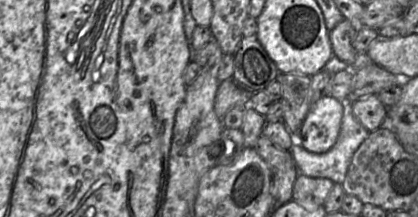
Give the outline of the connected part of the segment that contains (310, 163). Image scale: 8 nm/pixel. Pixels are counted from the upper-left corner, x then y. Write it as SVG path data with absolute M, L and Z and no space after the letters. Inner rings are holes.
M351 98L340 100L343 118L339 136L334 146L325 153L307 151L298 142L289 150L300 174L309 177L328 178L341 184L348 171L354 153L367 138L368 131L355 117Z

